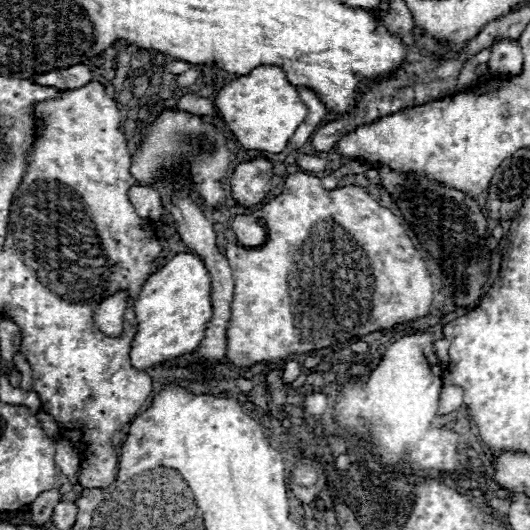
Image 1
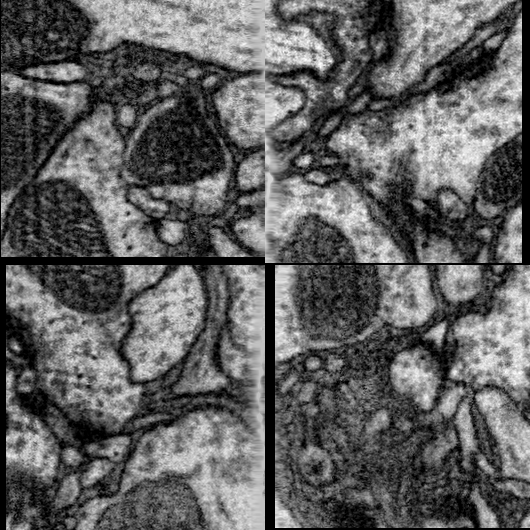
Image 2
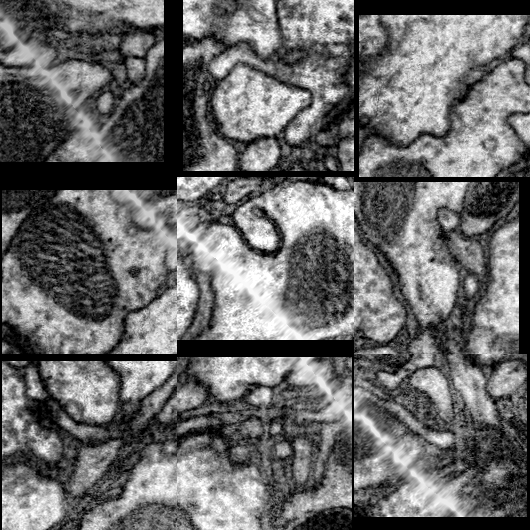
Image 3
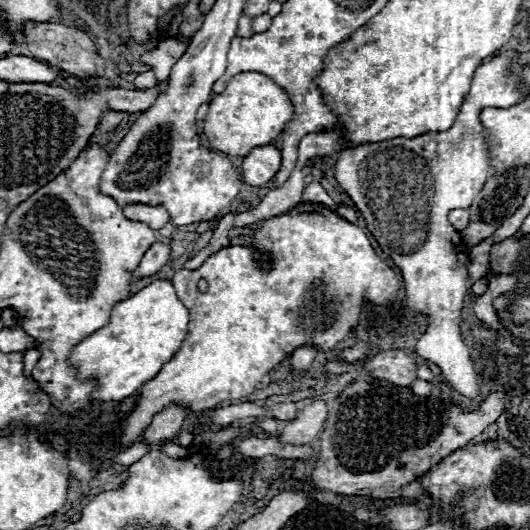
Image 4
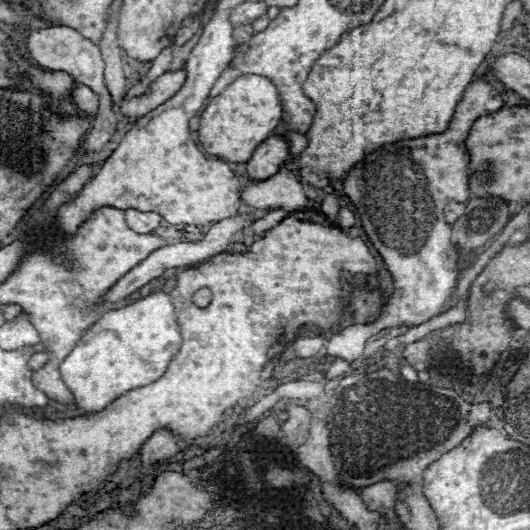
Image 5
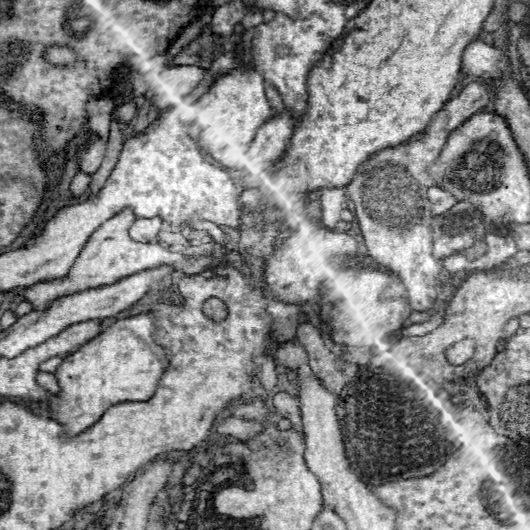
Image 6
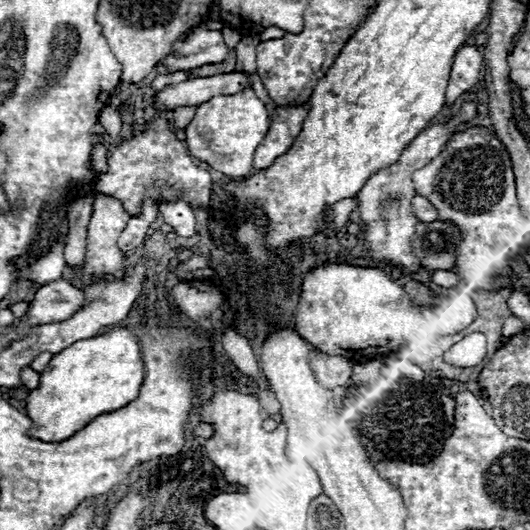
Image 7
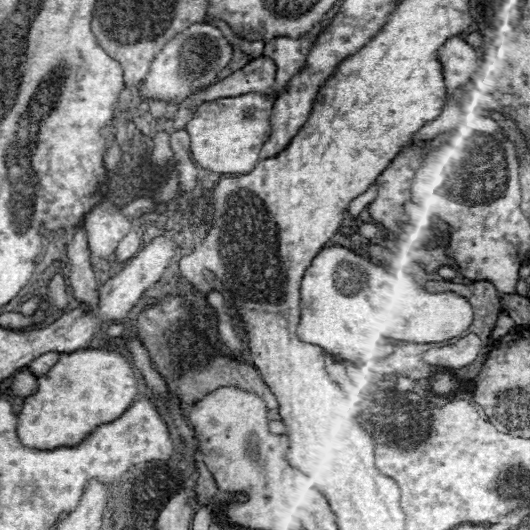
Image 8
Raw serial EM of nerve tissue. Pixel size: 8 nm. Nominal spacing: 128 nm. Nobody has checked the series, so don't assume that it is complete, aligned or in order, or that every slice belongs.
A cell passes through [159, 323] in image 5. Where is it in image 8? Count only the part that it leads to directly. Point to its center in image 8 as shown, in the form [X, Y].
[92, 387]

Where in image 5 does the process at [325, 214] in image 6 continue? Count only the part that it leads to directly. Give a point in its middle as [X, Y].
[331, 204]

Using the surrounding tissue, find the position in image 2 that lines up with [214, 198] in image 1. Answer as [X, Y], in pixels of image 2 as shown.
[214, 195]

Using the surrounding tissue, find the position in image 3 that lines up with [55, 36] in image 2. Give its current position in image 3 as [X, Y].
[37, 20]

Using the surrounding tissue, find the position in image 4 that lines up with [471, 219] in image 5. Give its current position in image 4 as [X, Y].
[471, 219]

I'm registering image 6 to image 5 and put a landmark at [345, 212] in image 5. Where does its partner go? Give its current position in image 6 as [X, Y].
[340, 207]

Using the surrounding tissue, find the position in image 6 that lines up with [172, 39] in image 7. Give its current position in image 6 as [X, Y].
[172, 29]

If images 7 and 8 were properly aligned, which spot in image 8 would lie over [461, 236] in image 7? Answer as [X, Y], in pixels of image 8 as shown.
[468, 225]

